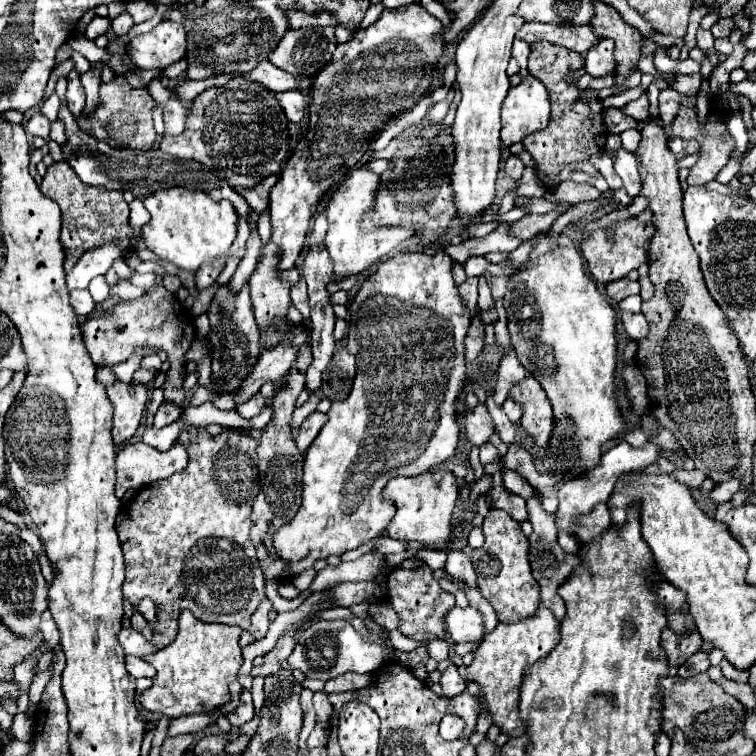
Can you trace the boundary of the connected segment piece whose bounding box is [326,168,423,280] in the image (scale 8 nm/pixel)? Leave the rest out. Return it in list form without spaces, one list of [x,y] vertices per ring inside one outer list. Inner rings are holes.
[[[356,168],[330,196],[330,202],[328,202],[330,226],[328,226],[328,234],[326,234],[326,248],[334,260],[334,272],[336,272],[338,280],[352,276],[352,274],[360,274],[362,270],[376,264],[380,258],[392,254],[402,244],[418,244],[423,240],[415,235],[412,228],[382,226],[372,234],[364,234],[362,220],[364,220],[364,214],[374,210],[378,184],[380,184],[380,176],[376,172],[372,172],[368,168]]]

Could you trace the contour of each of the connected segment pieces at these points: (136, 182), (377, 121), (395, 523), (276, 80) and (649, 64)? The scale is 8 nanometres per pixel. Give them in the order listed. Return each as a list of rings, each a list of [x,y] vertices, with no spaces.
[[[60,78],[56,84],[56,94],[60,98],[60,110],[58,110],[58,120],[64,124],[64,132],[66,132],[66,142],[62,146],[62,154],[66,158],[66,162],[74,168],[74,172],[78,174],[78,178],[88,184],[88,186],[98,186],[98,188],[106,188],[106,190],[120,190],[126,192],[130,190],[134,194],[134,198],[144,200],[148,194],[160,192],[160,190],[168,190],[168,188],[196,188],[202,190],[206,194],[210,194],[214,200],[230,200],[232,206],[236,208],[236,212],[240,216],[248,216],[250,206],[246,204],[246,200],[236,194],[222,176],[218,176],[216,172],[212,172],[210,168],[194,162],[194,160],[178,160],[178,158],[170,158],[164,152],[134,152],[132,148],[124,150],[124,148],[112,148],[110,144],[106,144],[104,140],[98,140],[86,132],[82,132],[76,124],[76,116],[68,110],[66,106],[66,78]]]
[[[420,4],[384,10],[374,24],[356,30],[350,42],[338,44],[330,64],[312,84],[310,128],[296,144],[278,184],[270,192],[272,242],[282,248],[280,270],[296,266],[320,198],[372,156],[370,144],[382,134],[390,118],[412,110],[428,96],[432,78],[426,76],[438,64],[442,52],[444,26]]]
[[[436,470],[414,478],[392,478],[388,480],[384,496],[392,496],[396,504],[396,516],[388,524],[386,532],[394,540],[420,542],[428,548],[444,548],[452,534],[452,510],[458,498],[458,482],[452,472]]]
[[[264,60],[264,64],[260,64],[258,68],[254,68],[254,72],[250,72],[246,78],[262,82],[272,92],[286,92],[286,90],[298,88],[298,82],[294,76],[290,76],[288,72],[278,72],[278,68],[268,60]]]
[[[654,53],[642,55],[640,57],[637,68],[639,67],[639,70],[642,73],[648,73],[653,75],[655,78],[666,80],[666,74],[659,72],[657,69],[655,69],[655,66],[653,63],[653,57],[654,57]]]

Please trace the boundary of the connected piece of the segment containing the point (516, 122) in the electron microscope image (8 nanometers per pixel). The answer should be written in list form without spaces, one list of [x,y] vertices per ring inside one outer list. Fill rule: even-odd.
[[[528,74],[528,76],[524,76],[524,80],[518,86],[510,88],[510,92],[502,104],[502,142],[506,146],[516,144],[530,132],[546,128],[548,120],[550,120],[550,100],[548,100],[546,86],[538,78]]]

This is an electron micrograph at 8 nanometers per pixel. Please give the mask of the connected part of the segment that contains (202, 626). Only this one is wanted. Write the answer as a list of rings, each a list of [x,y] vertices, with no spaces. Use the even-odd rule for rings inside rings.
[[[182,610],[178,624],[176,640],[156,654],[146,656],[146,660],[156,668],[156,676],[152,680],[152,688],[140,694],[140,702],[146,710],[164,714],[168,718],[212,712],[216,706],[230,702],[228,686],[236,680],[242,664],[242,652],[238,644],[242,628],[208,624],[196,620],[186,610]]]

